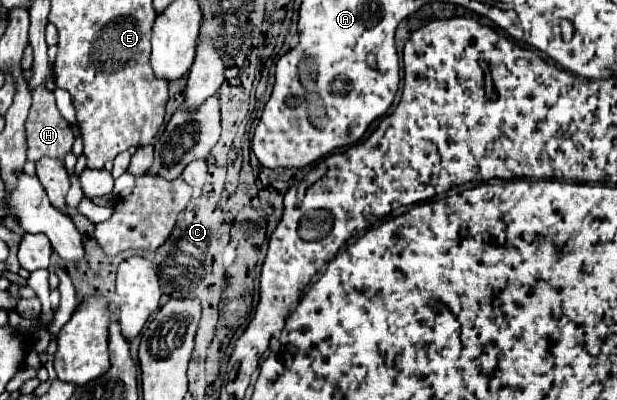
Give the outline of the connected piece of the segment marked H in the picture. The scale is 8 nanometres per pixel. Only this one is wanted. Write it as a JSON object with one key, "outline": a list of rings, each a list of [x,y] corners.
{"outline":[[[38,86],[32,94],[32,108],[26,120],[28,160],[36,162],[44,156],[64,160],[72,152],[74,132],[56,108],[54,92]]]}

